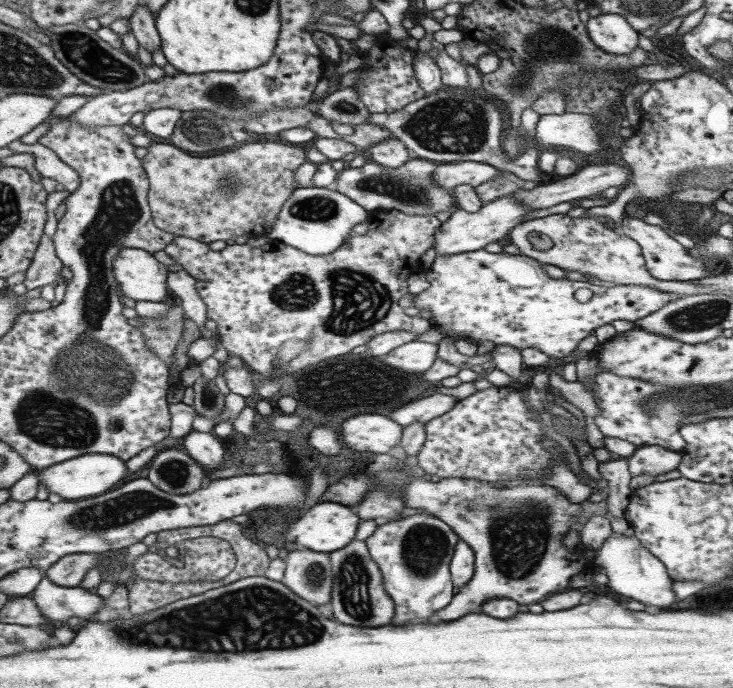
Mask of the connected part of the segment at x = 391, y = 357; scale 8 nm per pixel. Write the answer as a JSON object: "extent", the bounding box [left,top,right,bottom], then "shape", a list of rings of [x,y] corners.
{"extent":[384,340,439,372],"shape":[[[413,340],[394,348],[384,356],[384,362],[408,372],[426,372],[438,358],[439,345],[436,343]]]}

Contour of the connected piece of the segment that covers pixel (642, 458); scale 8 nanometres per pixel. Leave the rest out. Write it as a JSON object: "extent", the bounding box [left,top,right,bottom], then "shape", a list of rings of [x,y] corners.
{"extent":[628,445,682,476],"shape":[[[660,445],[637,447],[628,457],[628,470],[636,476],[658,476],[679,468],[682,455]]]}

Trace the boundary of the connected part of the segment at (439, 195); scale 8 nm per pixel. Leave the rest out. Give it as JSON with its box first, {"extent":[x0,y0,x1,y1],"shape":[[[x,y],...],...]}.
{"extent":[332,158,456,216],"shape":[[[424,158],[410,159],[400,168],[386,168],[372,161],[359,168],[346,166],[337,173],[332,189],[362,205],[366,211],[394,209],[410,215],[435,216],[440,211],[453,211],[456,208],[452,191],[438,187],[432,181],[432,173],[436,167],[438,163]]]}

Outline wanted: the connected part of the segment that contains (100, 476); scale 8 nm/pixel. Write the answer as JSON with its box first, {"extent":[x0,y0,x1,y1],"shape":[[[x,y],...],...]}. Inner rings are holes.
{"extent":[35,453,128,500],"shape":[[[90,453],[74,457],[65,462],[57,463],[45,469],[35,471],[40,478],[40,484],[46,486],[49,494],[58,494],[63,500],[80,500],[104,493],[116,482],[122,480],[128,471],[126,461],[112,454]]]}

